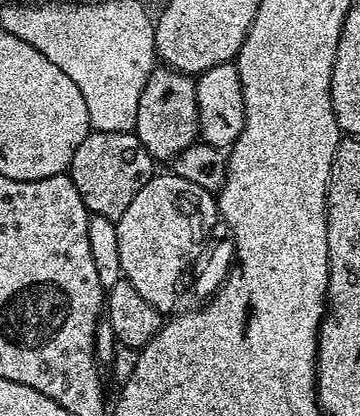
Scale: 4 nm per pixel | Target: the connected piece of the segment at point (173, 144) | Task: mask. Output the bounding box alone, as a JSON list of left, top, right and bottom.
[135,65,199,163]

